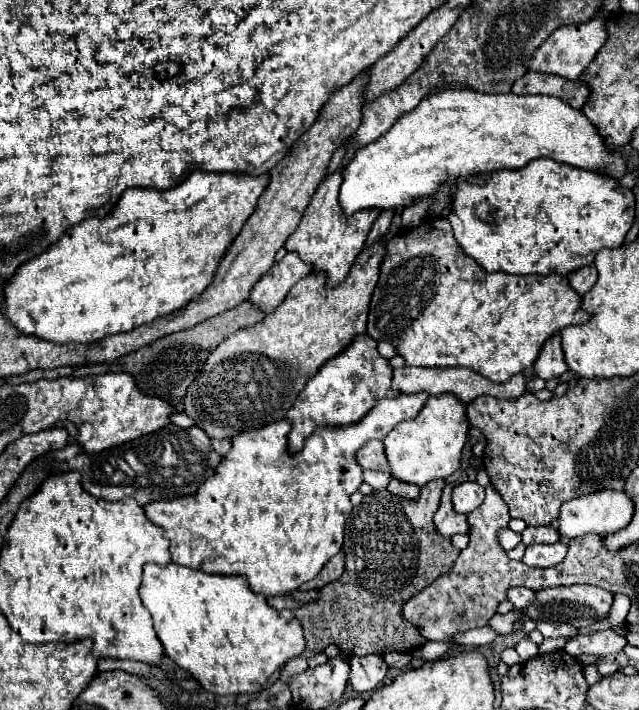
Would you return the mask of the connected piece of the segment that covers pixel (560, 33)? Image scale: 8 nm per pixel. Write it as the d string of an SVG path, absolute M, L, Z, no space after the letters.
M595 18L595 20L589 20L589 22L581 22L581 24L561 26L535 52L533 60L529 62L529 70L553 72L553 74L565 76L569 80L577 80L605 42L607 42L607 20L605 18Z

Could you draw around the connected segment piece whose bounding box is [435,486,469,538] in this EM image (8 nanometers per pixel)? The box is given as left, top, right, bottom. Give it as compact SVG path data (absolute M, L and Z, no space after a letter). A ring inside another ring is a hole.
M451 486L443 488L441 506L435 512L435 526L443 536L455 536L455 534L469 534L469 522L465 514L457 514L451 504Z

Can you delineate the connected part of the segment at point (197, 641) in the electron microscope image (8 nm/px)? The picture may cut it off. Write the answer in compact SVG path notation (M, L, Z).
M169 562L167 566L145 564L143 582L139 588L143 606L153 618L153 628L165 654L187 670L211 694L253 694L267 686L269 676L285 662L305 650L303 628L291 610L275 610L265 602L265 596L253 592L245 576L219 576L191 570Z

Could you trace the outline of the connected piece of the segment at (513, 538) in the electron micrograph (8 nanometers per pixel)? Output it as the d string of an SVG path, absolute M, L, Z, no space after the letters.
M501 528L497 532L497 540L499 540L503 550L513 550L521 542L521 534L517 534L517 532L509 530L509 528Z

